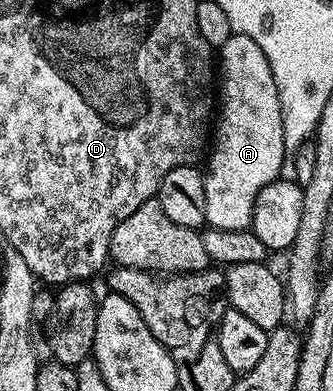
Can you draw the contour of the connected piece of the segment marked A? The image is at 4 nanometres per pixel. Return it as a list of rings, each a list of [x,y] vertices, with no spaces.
[[[233,33],[229,41],[218,48],[217,79],[221,84],[221,102],[217,107],[213,142],[206,156],[207,167],[203,171],[206,226],[246,231],[251,225],[257,193],[280,178],[282,171],[279,170],[288,154],[281,133],[281,101],[277,97],[273,69],[269,69],[261,45],[247,35]]]

